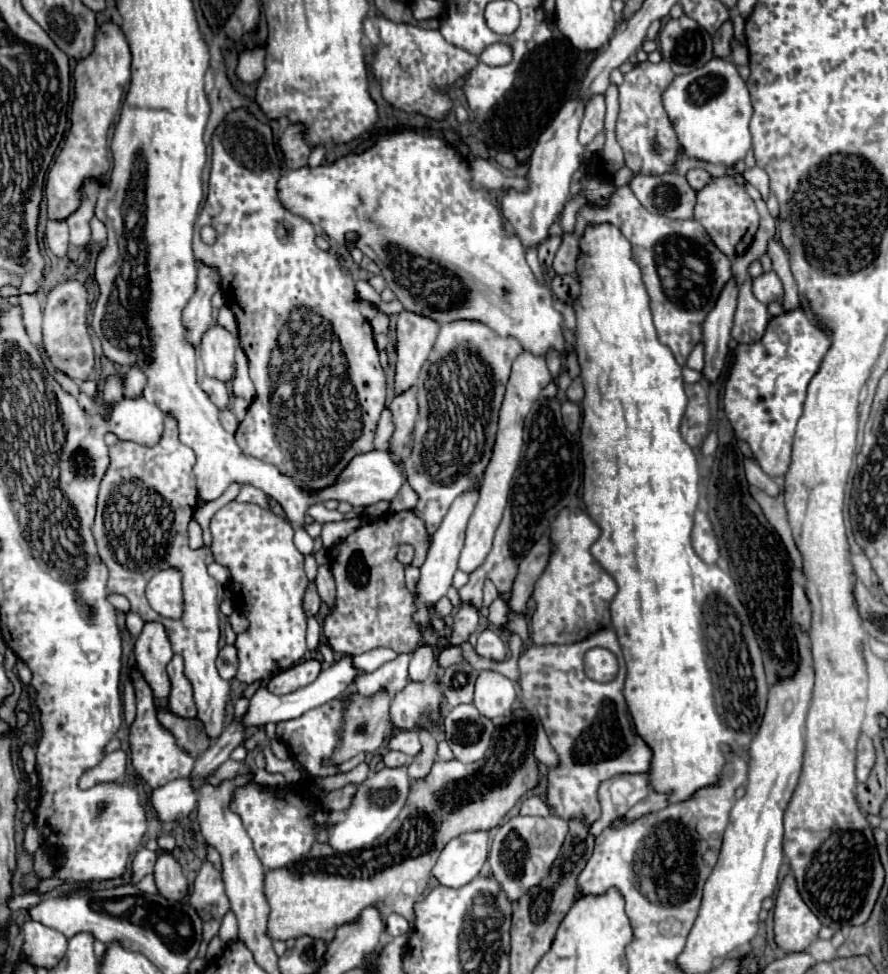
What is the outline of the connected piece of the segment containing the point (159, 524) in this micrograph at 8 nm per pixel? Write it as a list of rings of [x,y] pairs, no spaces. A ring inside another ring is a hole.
[[[173,416],[165,417],[164,428],[155,447],[143,447],[131,441],[119,441],[109,447],[111,465],[101,481],[93,537],[97,541],[99,555],[109,569],[107,591],[125,595],[131,603],[131,611],[139,613],[143,621],[159,621],[165,625],[173,651],[185,659],[185,675],[193,685],[197,719],[205,725],[207,737],[215,741],[225,727],[227,703],[231,695],[229,683],[221,679],[215,667],[221,637],[217,583],[207,573],[205,549],[189,549],[187,525],[197,507],[193,473],[195,453],[187,445],[179,443],[178,425]],[[167,567],[179,567],[183,573],[185,613],[179,621],[155,613],[145,597],[145,585],[149,579],[159,569]]]

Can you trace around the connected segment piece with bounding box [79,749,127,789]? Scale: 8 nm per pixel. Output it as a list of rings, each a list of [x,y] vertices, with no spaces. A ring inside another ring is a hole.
[[[117,749],[113,753],[109,753],[95,769],[89,769],[81,781],[79,781],[79,787],[81,789],[89,789],[97,783],[107,783],[107,781],[117,781],[125,775],[125,769],[127,769],[127,755],[123,749]]]

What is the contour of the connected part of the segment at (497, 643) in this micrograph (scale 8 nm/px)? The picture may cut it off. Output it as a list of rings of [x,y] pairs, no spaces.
[[[485,629],[485,631],[479,633],[475,651],[485,659],[495,659],[495,661],[505,659],[505,645],[499,639],[499,635],[495,631],[491,631],[491,629]]]

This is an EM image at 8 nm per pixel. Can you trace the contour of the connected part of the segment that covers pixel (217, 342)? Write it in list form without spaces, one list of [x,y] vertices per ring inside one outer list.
[[[211,327],[203,335],[199,357],[205,375],[229,383],[235,377],[235,347],[237,339],[223,327]]]

